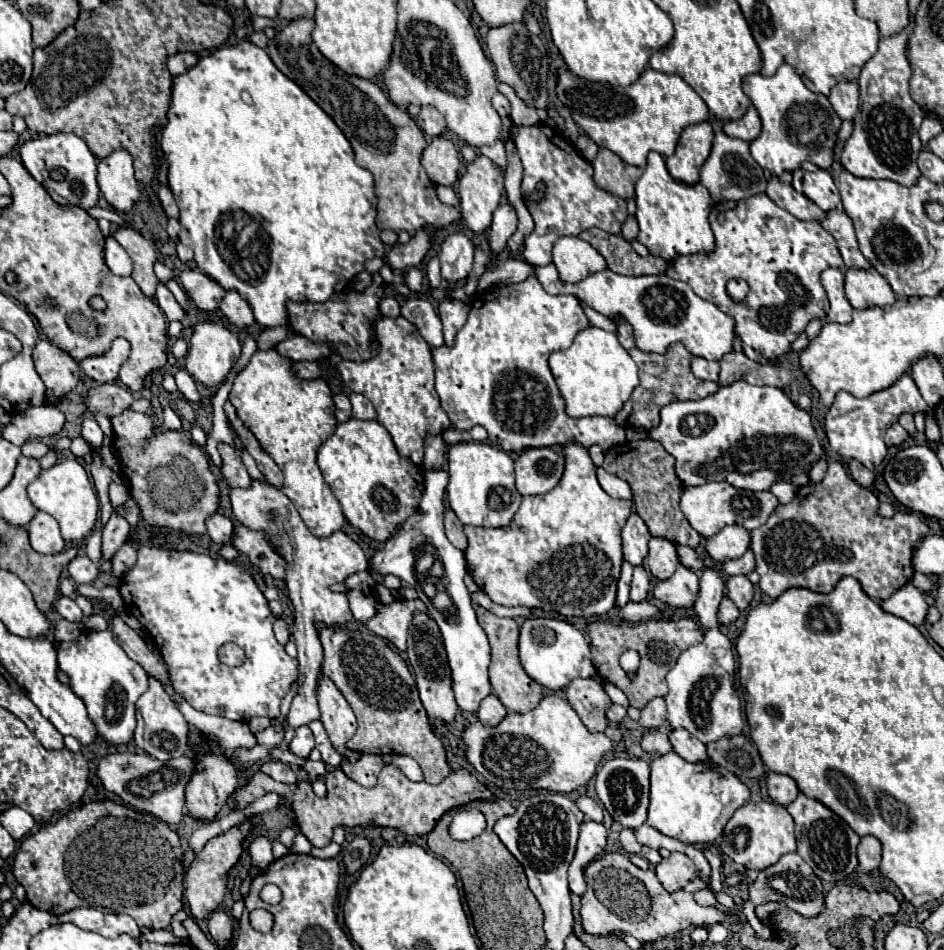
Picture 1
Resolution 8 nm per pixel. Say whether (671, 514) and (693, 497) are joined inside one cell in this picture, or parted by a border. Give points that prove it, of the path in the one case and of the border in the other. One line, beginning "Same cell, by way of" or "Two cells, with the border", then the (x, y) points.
Two cells, with the border (685, 487), (684, 493), (680, 498), (680, 510), (684, 513), (690, 526), (700, 536), (703, 536), (704, 540)

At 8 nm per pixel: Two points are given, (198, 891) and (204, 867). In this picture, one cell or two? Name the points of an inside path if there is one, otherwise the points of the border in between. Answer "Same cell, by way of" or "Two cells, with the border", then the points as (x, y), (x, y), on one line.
Same cell, by way of (201, 879)

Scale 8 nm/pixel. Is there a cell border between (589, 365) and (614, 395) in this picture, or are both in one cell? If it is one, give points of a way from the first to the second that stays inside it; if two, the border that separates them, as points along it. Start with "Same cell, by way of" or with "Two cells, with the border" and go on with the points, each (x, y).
Same cell, by way of (603, 382)

